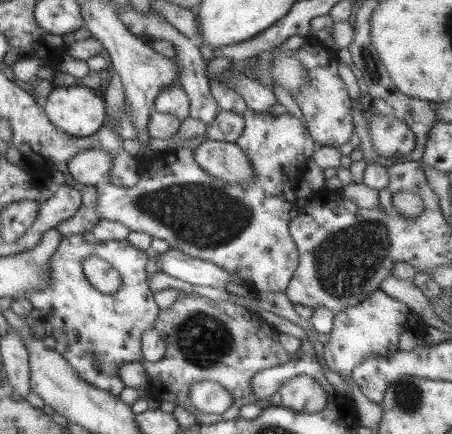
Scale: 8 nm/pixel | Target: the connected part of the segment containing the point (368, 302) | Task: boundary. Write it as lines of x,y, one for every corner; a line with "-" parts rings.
380,289
369,295
362,303
343,309
337,313
334,318
333,330
329,333
331,341
328,345
320,348
322,362
327,368
346,377
360,365
367,357
389,357
399,350
399,341
403,330
411,329
411,327
419,327
421,321
417,321
415,317
409,319
409,315
413,312
405,303
386,295

